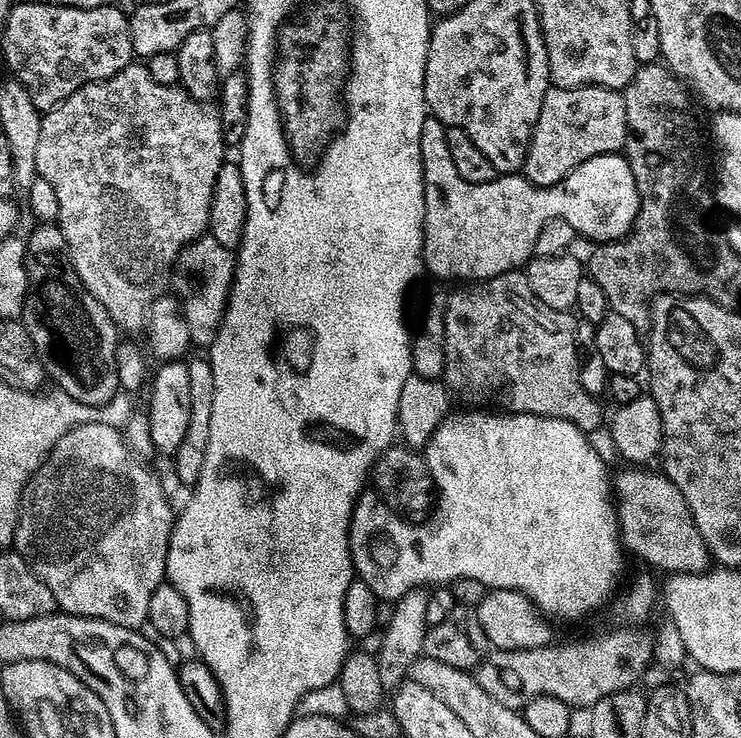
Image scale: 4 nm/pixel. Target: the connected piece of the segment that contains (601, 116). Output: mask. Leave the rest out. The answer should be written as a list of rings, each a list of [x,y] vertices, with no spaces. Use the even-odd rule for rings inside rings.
[[[588,84],[584,88],[549,87],[546,98],[542,98],[542,114],[538,114],[534,134],[530,138],[522,175],[530,183],[543,188],[554,186],[562,182],[562,178],[566,178],[578,166],[582,166],[582,162],[590,162],[590,158],[619,153],[626,142],[627,133],[626,102],[617,89],[600,88],[596,84]]]

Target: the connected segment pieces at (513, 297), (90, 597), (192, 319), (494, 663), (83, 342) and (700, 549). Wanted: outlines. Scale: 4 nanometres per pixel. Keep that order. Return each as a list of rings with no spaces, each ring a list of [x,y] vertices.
[[[523,271],[507,272],[506,274],[498,274],[489,280],[478,280],[475,282],[465,283],[451,297],[447,297],[444,305],[444,333],[446,334],[446,366],[444,367],[443,381],[448,385],[453,393],[456,392],[465,400],[465,405],[475,406],[480,410],[503,410],[508,414],[524,412],[528,416],[549,416],[550,418],[558,418],[570,422],[574,426],[578,426],[578,430],[592,434],[600,423],[605,423],[606,412],[604,416],[604,408],[600,405],[601,401],[597,397],[592,396],[586,390],[582,390],[582,382],[580,381],[580,361],[581,353],[578,351],[576,342],[576,326],[577,317],[571,311],[559,312],[550,306],[546,306],[546,302],[542,302],[542,298],[538,298],[538,294],[534,294],[534,290],[530,290],[530,282],[527,275]]]
[[[83,424],[67,432],[53,446],[52,452],[44,459],[44,465],[34,473],[31,482],[24,487],[24,494],[20,497],[20,517],[16,523],[14,548],[19,552],[20,557],[36,571],[38,578],[42,578],[46,586],[50,586],[56,599],[56,607],[61,613],[69,616],[89,616],[123,628],[139,629],[147,621],[150,594],[154,594],[154,590],[158,590],[158,586],[166,580],[164,571],[174,523],[174,508],[172,512],[172,504],[168,501],[168,496],[164,493],[159,478],[144,464],[147,463],[128,447],[121,429],[109,424]]]
[[[202,235],[180,251],[170,284],[176,287],[174,292],[178,297],[180,311],[184,313],[190,338],[197,349],[207,350],[215,342],[216,332],[224,320],[224,310],[228,307],[228,295],[235,273],[236,257],[233,249],[222,246],[212,236]]]
[[[620,630],[610,632],[590,644],[559,644],[553,642],[543,648],[489,651],[480,667],[475,669],[476,681],[490,694],[498,698],[502,706],[523,709],[536,696],[562,698],[573,710],[591,709],[606,694],[635,689],[644,671],[654,660],[653,637],[644,632]]]
[[[55,223],[40,224],[32,233],[26,236],[27,252],[25,254],[25,270],[28,275],[28,292],[25,294],[24,312],[22,323],[24,329],[30,334],[32,345],[36,348],[36,353],[40,355],[40,360],[44,363],[44,370],[49,381],[53,380],[55,387],[59,391],[66,393],[70,398],[74,398],[78,402],[88,404],[91,408],[101,408],[103,404],[108,404],[121,391],[118,382],[118,366],[114,366],[114,354],[116,353],[116,345],[118,343],[118,325],[112,321],[110,314],[102,306],[102,302],[94,294],[90,294],[90,290],[86,290],[86,286],[78,278],[78,274],[74,270],[71,259],[68,255],[68,243],[62,234],[62,230]]]
[[[640,466],[625,469],[614,476],[616,521],[620,524],[625,549],[638,559],[653,564],[648,565],[653,569],[661,568],[664,574],[709,571],[708,547],[702,534],[698,534],[698,526],[694,526],[690,506],[686,506],[686,498],[682,498],[678,486],[659,471],[644,472],[648,470]]]

